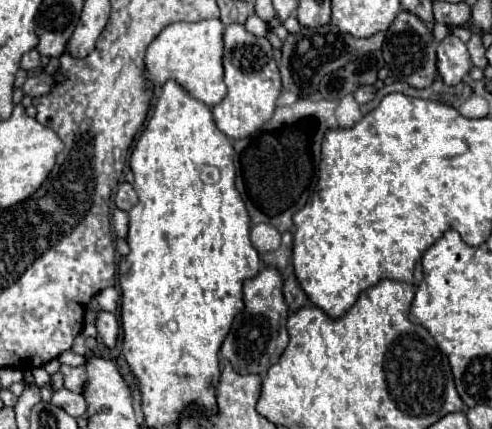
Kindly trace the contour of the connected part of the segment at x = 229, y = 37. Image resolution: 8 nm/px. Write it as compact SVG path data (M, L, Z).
M243 25L225 27L225 85L229 93L221 103L213 107L217 127L231 139L243 139L255 133L259 125L265 125L273 111L275 101L281 93L281 75L271 53L271 43L265 37L251 35Z

